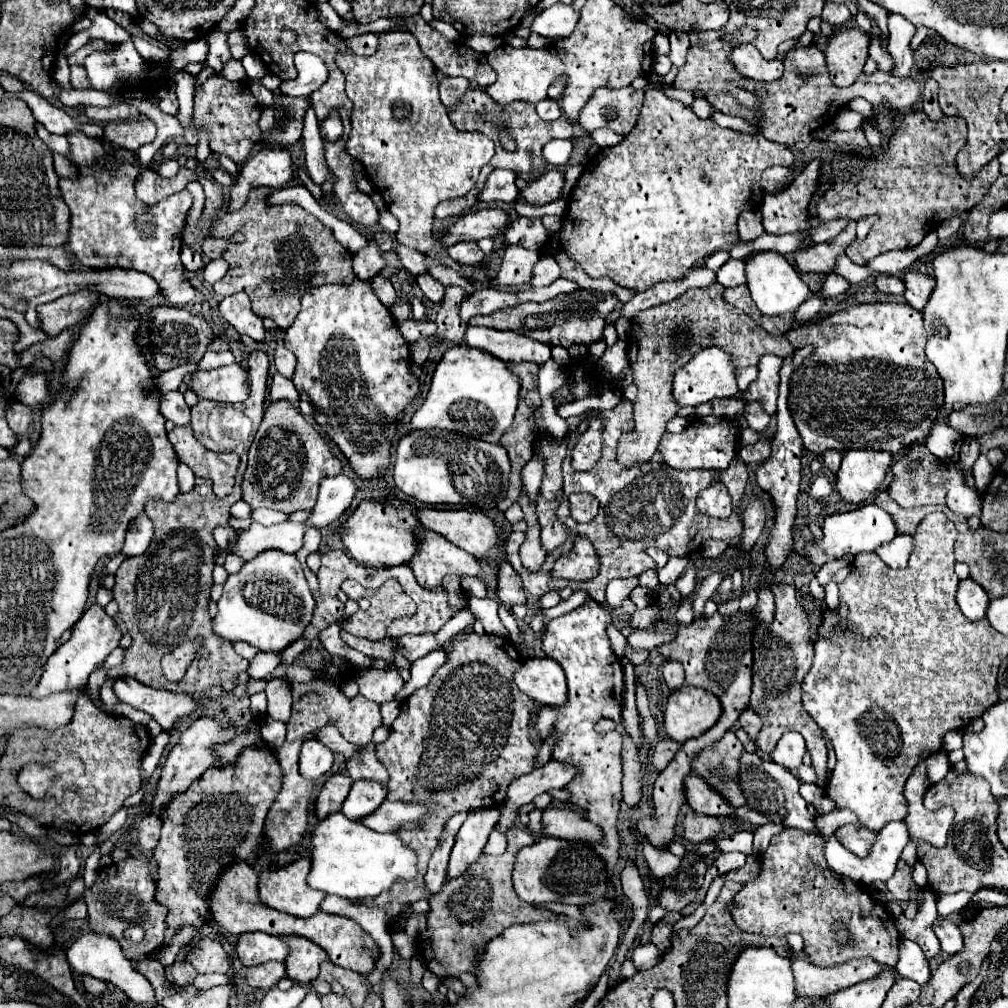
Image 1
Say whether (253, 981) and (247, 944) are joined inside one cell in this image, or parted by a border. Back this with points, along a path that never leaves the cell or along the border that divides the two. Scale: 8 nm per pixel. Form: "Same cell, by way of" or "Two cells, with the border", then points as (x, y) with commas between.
Two cells, with the border (248, 968), (255, 967), (256, 965), (262, 965), (262, 963), (267, 963), (268, 961), (283, 962)

